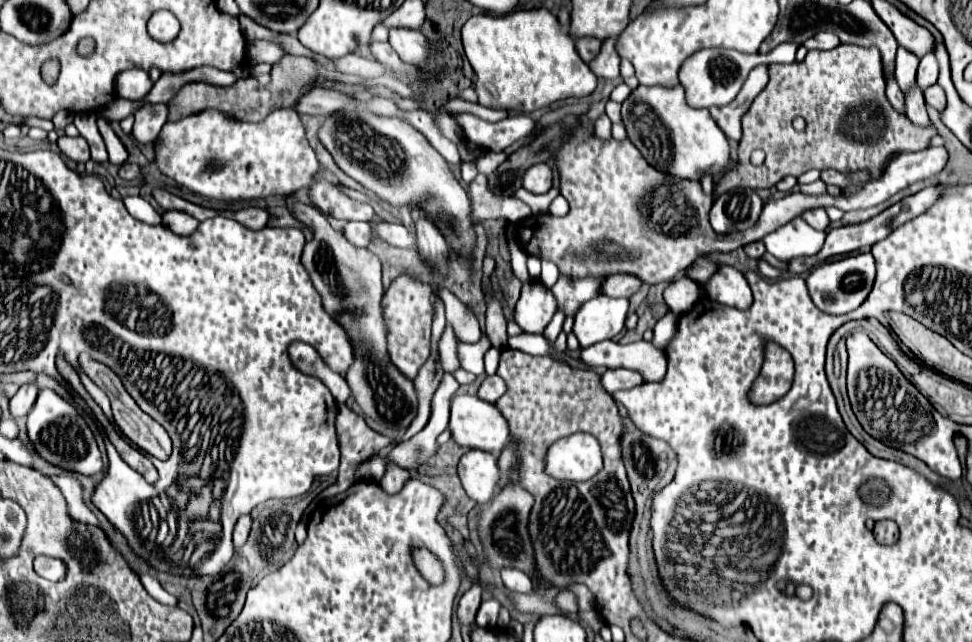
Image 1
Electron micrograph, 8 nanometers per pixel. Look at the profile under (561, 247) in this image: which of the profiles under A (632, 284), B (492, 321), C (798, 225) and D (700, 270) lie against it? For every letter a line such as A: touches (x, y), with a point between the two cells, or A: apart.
A: touches (626, 273)
B: apart
C: touches (780, 227)
D: touches (693, 261)

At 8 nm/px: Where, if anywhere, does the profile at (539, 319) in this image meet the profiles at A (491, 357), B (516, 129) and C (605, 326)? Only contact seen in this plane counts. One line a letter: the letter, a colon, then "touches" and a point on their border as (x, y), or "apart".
A: apart
B: apart
C: apart

